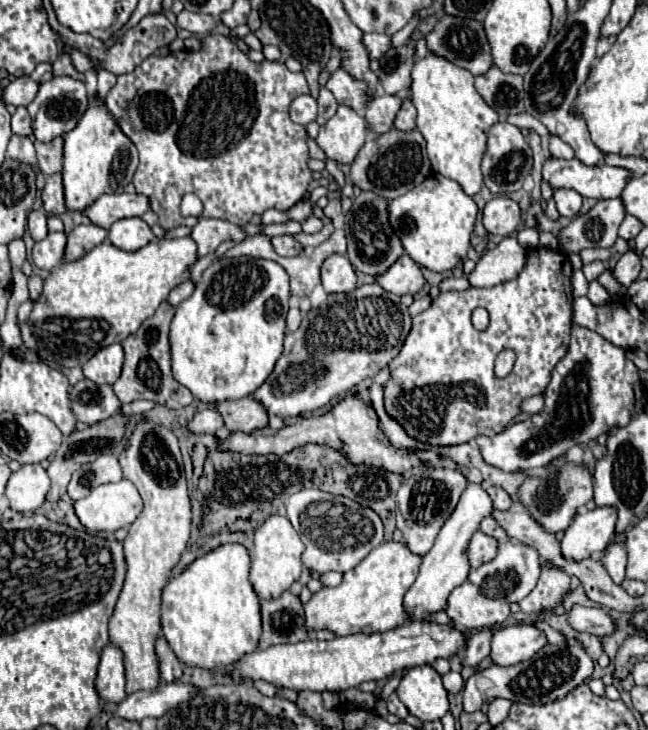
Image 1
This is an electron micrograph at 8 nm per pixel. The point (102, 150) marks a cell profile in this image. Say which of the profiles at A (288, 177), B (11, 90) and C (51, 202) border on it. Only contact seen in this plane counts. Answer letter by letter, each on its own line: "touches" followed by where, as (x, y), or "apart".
A: touches (124, 135)
B: apart
C: touches (63, 192)

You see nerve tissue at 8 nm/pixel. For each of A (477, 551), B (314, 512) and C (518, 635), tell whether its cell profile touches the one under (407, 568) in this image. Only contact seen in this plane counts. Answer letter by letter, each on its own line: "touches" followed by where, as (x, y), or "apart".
A: apart
B: touches (364, 558)
C: apart

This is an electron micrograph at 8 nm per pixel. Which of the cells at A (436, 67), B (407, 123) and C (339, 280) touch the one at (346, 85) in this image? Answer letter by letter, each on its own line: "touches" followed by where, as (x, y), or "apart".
A: apart
B: apart
C: apart

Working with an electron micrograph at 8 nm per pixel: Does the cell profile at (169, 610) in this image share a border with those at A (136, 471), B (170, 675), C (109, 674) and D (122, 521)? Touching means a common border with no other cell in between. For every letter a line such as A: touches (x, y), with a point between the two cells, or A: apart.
A: touches (161, 603)
B: touches (172, 649)
C: apart
D: apart

